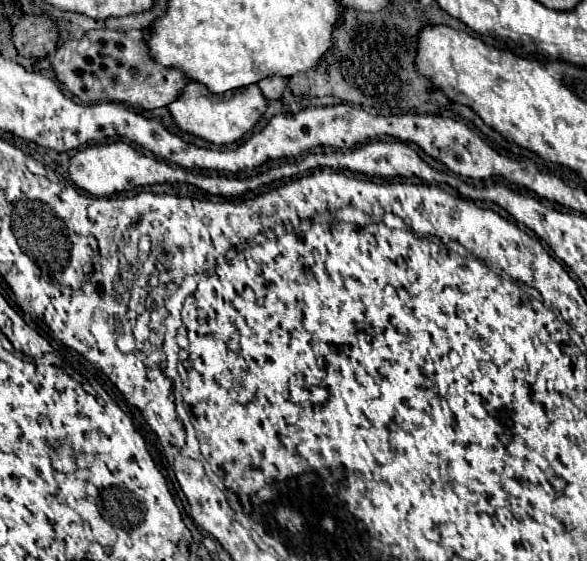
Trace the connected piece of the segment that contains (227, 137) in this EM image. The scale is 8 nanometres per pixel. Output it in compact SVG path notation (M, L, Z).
M189 81L183 87L177 101L167 105L167 111L171 113L171 119L181 131L215 145L231 145L255 127L255 123L263 117L265 107L267 107L267 99L259 93L257 85L247 85L241 89L215 95L209 93L205 85L197 81Z

